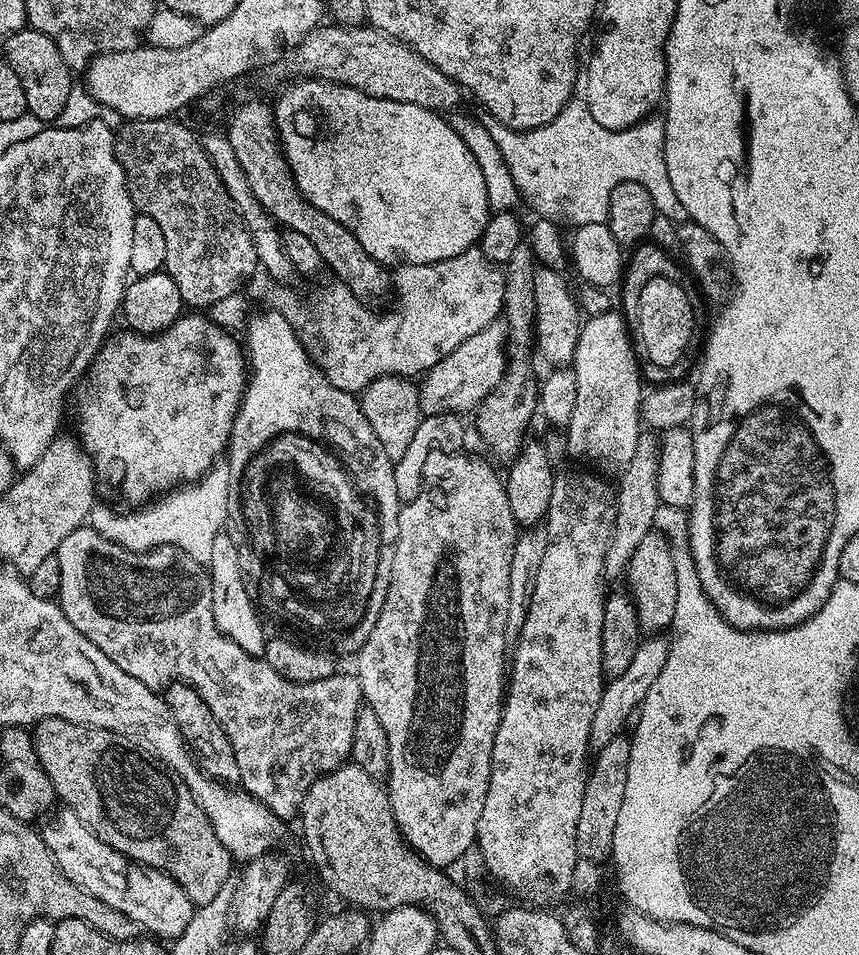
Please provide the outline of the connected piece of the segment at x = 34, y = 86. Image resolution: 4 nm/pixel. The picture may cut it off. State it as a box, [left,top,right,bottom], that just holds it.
[3,27,74,122]

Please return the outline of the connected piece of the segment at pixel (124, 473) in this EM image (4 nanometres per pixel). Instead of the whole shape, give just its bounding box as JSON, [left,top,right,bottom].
[78,314,248,506]

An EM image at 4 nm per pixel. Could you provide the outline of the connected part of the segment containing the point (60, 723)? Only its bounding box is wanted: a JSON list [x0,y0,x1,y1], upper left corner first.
[34,718,234,906]

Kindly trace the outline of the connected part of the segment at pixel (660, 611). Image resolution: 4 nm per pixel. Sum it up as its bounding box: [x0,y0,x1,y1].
[626,530,680,634]

